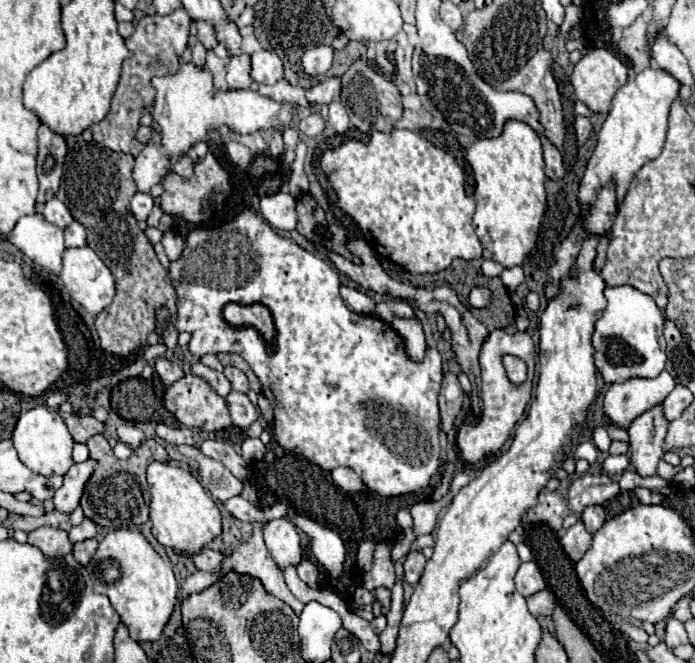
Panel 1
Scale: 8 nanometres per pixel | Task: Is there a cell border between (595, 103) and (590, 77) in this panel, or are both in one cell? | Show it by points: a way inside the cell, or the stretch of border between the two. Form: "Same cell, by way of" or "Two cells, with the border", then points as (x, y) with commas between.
Same cell, by way of (590, 90)

